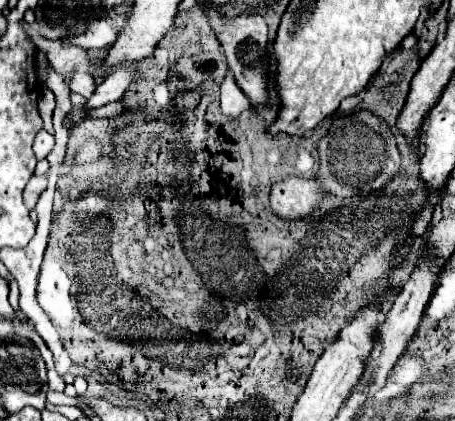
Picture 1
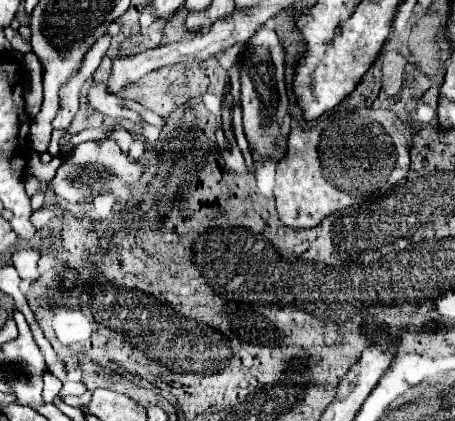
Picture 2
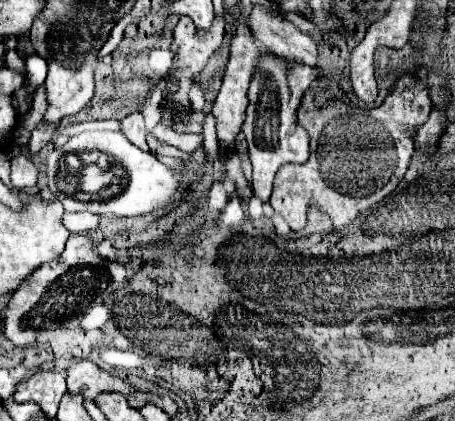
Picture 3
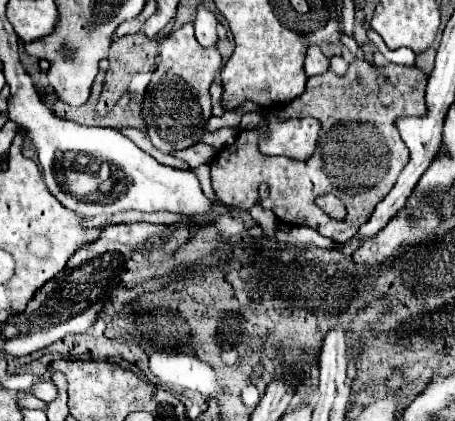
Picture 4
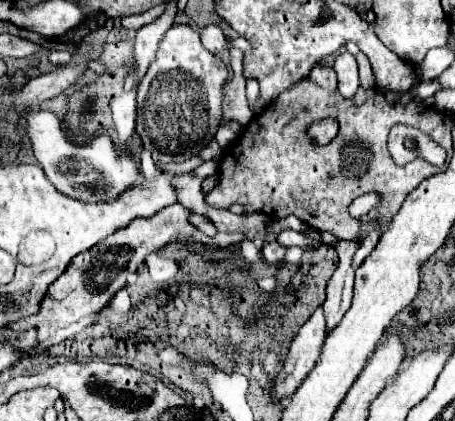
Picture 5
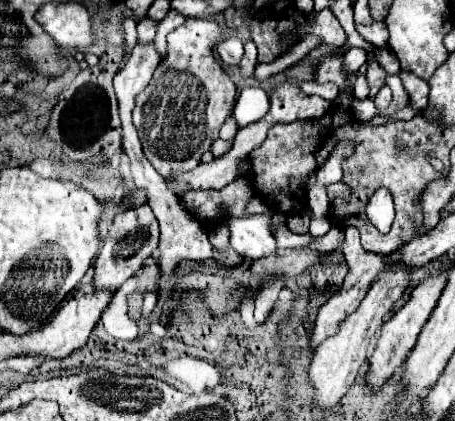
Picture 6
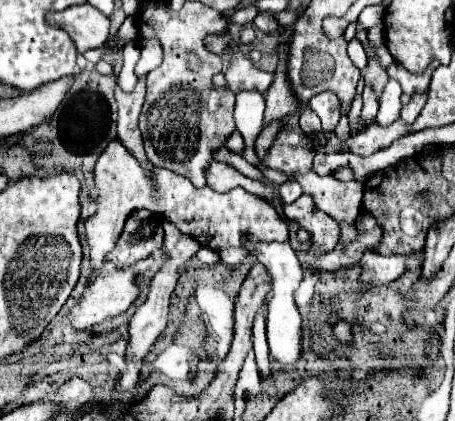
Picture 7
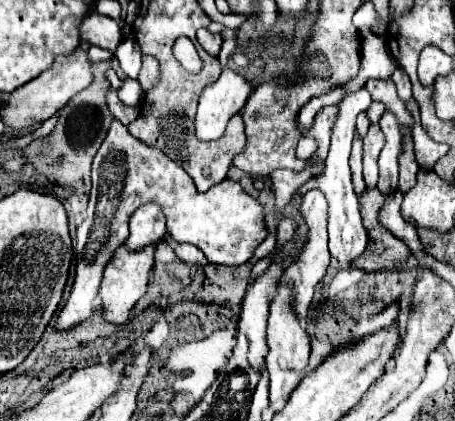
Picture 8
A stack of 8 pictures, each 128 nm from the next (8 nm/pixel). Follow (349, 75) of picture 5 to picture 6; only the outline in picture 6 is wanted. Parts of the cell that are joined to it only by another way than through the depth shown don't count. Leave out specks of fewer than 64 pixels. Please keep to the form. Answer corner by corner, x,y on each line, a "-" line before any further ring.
350,48
350,50
344,54
344,68
346,68
348,72
358,72
358,68
360,68
362,64
366,64
366,58
368,58
366,50
362,50
362,48

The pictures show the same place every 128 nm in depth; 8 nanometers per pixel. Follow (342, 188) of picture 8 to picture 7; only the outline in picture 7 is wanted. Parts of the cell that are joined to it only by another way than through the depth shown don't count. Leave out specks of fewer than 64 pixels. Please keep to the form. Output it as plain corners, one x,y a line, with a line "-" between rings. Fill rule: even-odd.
284,182
282,188
280,188
280,192
282,192
284,202
286,202
286,204
292,204
292,202
298,200
298,194
302,192
302,188
300,188
298,182
-
342,220
342,222
338,222
338,226
340,226
340,238
338,238
338,242
340,242
342,246
348,246
348,244
356,242
356,238
358,238
356,222
346,222
346,220

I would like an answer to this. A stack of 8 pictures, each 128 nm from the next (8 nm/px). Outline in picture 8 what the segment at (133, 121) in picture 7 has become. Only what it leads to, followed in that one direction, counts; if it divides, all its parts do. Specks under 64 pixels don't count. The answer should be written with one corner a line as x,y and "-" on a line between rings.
108,90
108,92
106,92
106,104
108,104
108,110
110,110
120,122
124,122
124,124
130,124
130,122
138,116
138,112
136,112
134,108
128,108
128,106
124,106
124,104
120,102
120,98
118,98
118,94
116,94
114,90

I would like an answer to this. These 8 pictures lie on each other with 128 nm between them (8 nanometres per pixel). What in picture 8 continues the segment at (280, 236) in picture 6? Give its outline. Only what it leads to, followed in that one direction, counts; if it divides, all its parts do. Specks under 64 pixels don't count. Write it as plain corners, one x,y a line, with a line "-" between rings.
112,118
108,134
92,162
88,216
78,226
74,242
76,276
70,296
54,324
58,334
70,332
74,326
96,314
102,272
116,248
128,238
130,214
144,202
158,202
162,206
167,232
172,234
174,240
198,246
208,262
216,264
246,264
252,260
256,246
268,232
264,226
264,208
250,194
246,194
238,182
226,178
208,192
198,192
178,162
168,158
160,148
136,140
118,118

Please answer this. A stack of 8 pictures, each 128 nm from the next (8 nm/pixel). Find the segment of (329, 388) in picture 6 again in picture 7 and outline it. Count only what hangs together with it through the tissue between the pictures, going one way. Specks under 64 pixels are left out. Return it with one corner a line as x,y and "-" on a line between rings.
340,322
340,324
336,324
334,334
336,334
336,338
340,340
340,344
350,344
350,340
352,340
350,324
348,324
348,322

